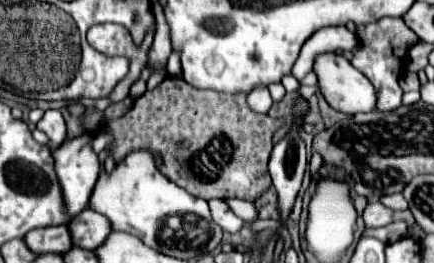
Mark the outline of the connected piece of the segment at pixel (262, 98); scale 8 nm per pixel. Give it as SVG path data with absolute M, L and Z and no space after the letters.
M256 88L248 94L248 104L254 112L260 112L260 114L266 114L272 106L272 98L268 94L268 88Z

